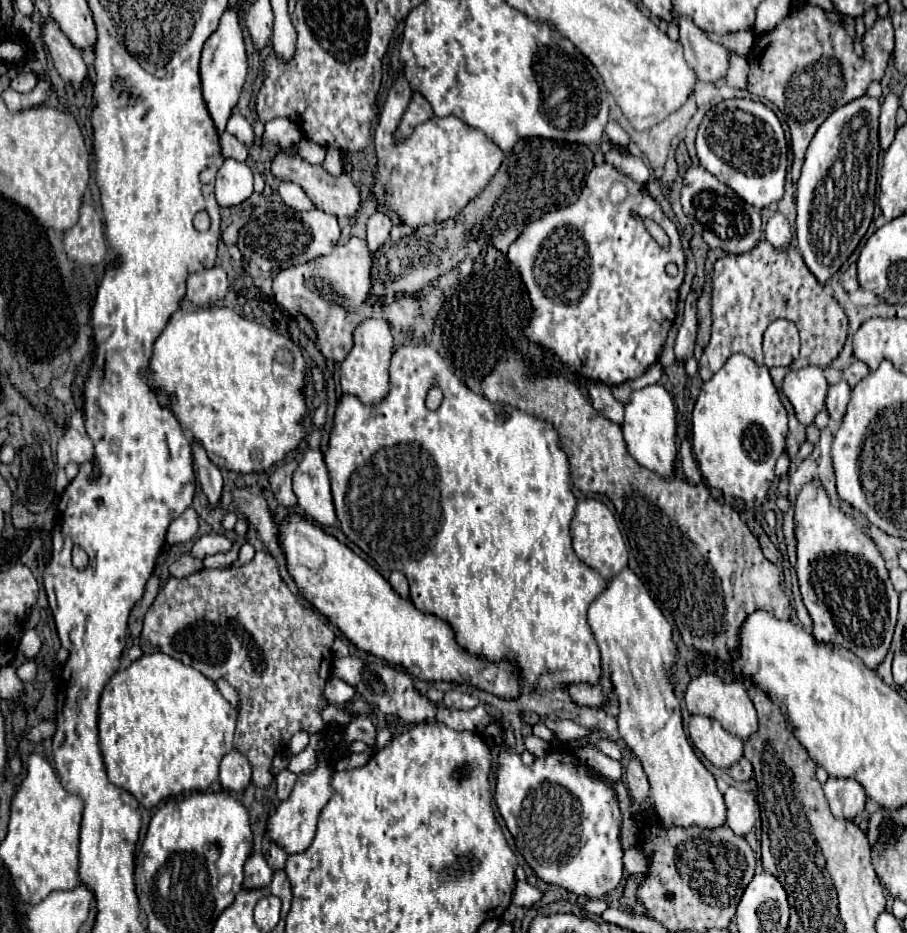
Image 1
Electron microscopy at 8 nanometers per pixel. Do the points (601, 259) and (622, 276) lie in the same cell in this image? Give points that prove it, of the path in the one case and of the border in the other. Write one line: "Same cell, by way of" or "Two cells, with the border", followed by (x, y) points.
Same cell, by way of (607, 256), (617, 269), (621, 271)

